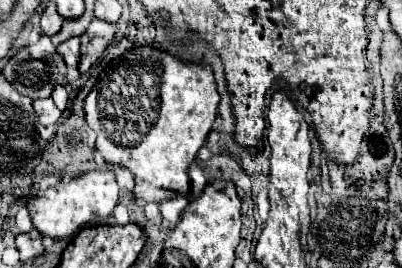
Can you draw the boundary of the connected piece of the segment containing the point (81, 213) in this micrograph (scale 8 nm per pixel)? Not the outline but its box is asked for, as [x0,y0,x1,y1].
[28,170,120,238]

